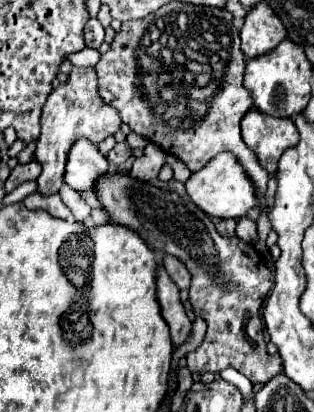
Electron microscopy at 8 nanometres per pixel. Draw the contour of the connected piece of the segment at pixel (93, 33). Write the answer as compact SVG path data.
M92 17L88 23L86 23L86 47L92 47L92 49L98 49L104 41L104 27L100 25L100 21L96 17Z

